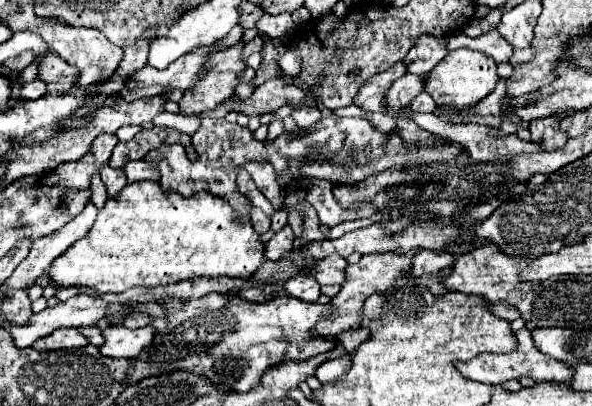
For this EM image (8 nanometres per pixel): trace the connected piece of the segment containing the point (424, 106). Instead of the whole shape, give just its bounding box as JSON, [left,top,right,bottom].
[409,93,435,113]

